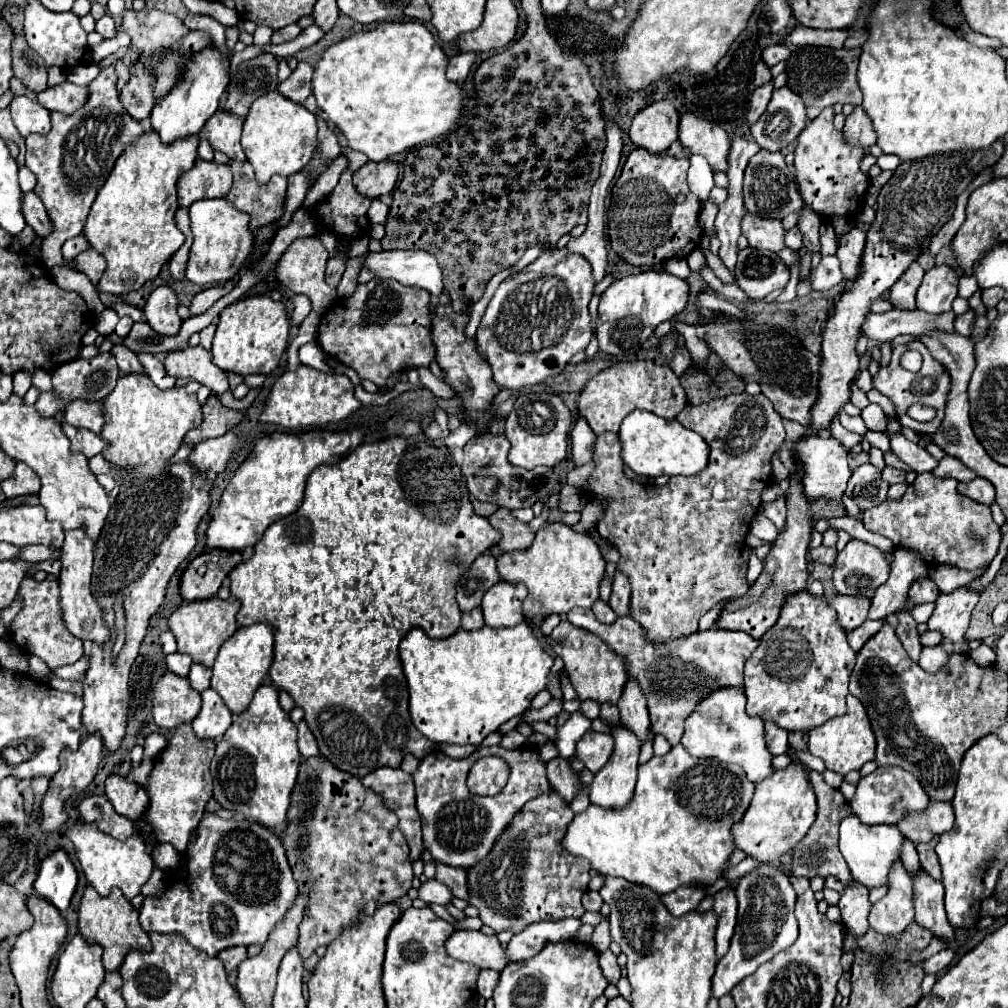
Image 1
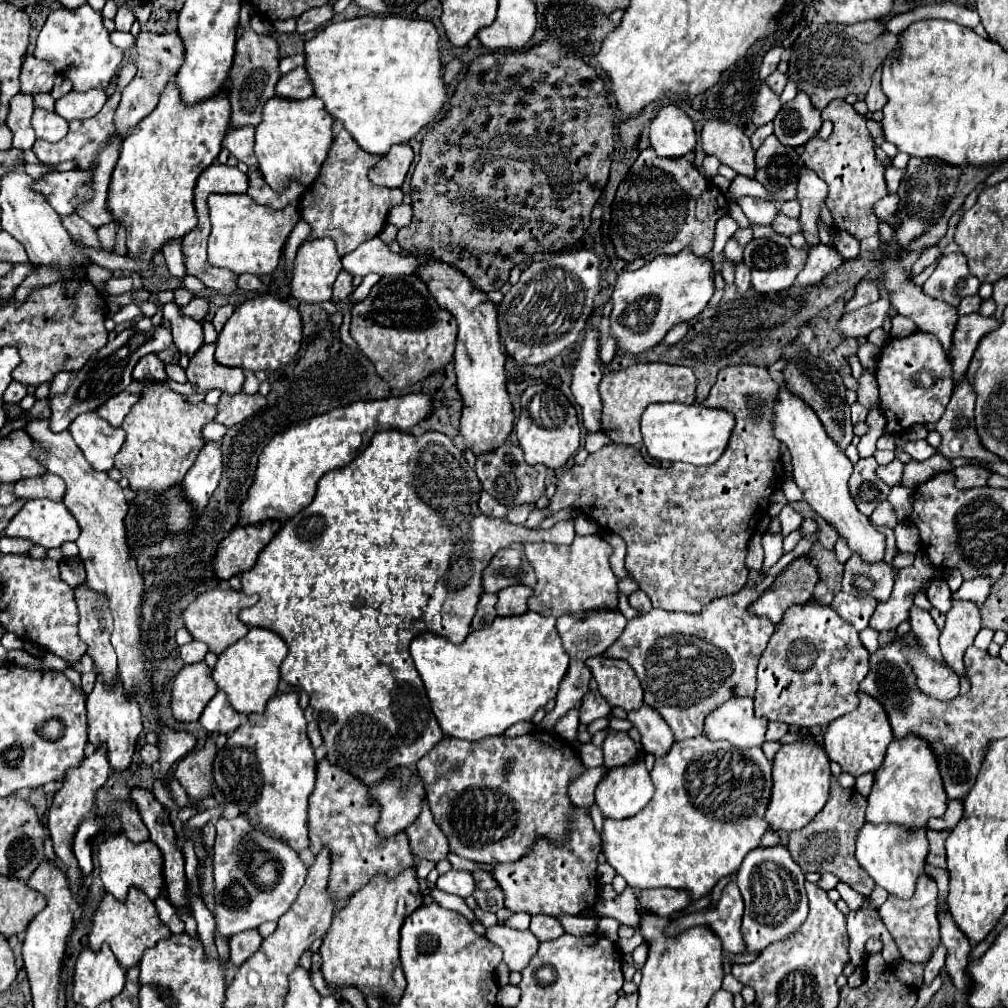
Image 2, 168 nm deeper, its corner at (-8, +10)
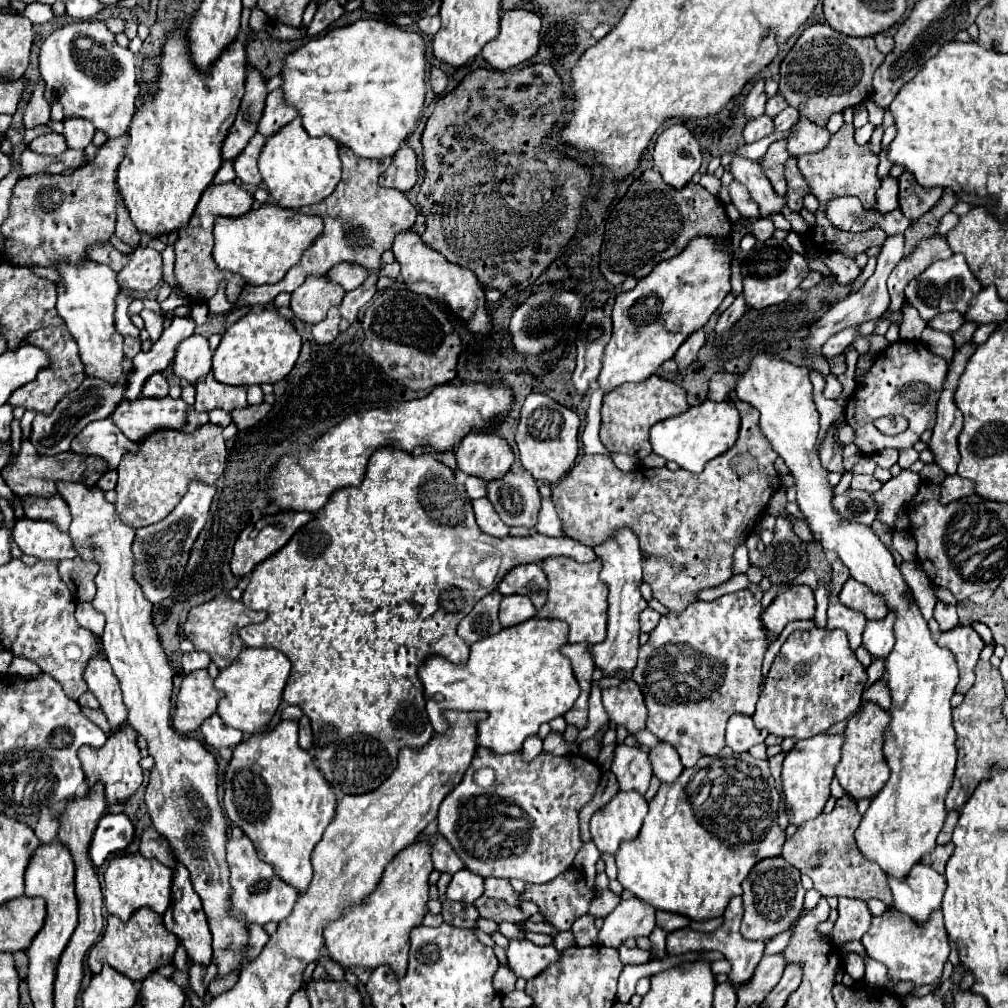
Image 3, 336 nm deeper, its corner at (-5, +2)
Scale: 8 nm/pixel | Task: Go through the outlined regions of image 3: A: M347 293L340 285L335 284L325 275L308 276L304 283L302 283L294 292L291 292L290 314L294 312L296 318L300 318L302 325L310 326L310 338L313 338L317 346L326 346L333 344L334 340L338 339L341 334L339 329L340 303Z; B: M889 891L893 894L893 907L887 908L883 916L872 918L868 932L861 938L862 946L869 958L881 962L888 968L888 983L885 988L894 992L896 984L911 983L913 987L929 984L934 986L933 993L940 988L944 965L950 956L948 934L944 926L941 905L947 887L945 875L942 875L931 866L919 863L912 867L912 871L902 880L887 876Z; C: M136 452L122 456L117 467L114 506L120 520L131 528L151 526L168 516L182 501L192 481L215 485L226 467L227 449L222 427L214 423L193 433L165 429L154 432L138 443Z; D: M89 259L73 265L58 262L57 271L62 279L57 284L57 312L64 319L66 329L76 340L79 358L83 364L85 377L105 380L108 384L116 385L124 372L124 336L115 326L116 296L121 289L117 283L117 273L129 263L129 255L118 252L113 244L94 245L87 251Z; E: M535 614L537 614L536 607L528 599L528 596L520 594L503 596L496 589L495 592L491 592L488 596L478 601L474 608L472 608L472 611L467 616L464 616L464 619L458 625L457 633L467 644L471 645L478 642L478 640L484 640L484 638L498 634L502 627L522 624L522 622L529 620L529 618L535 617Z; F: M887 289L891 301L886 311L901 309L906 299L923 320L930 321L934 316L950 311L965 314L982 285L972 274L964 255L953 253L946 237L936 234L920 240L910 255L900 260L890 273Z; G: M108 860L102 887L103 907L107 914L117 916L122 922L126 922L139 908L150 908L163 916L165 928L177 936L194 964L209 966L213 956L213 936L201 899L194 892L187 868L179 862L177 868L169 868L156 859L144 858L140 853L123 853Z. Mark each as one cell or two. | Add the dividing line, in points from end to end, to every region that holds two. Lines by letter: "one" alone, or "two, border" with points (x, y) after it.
A: two, border (338, 307), (333, 306), (323, 319), (310, 326)
B: two, border (892, 908), (906, 913), (918, 923), (923, 923), (936, 909), (940, 909)
C: one
D: two, border (89, 259), (104, 263), (117, 272)
E: two, border (503, 596), (498, 606), (498, 620), (503, 626)
F: two, border (953, 254), (947, 258), (932, 261), (916, 275), (904, 287), (905, 298)
G: two, border (173, 869), (171, 902), (163, 916)

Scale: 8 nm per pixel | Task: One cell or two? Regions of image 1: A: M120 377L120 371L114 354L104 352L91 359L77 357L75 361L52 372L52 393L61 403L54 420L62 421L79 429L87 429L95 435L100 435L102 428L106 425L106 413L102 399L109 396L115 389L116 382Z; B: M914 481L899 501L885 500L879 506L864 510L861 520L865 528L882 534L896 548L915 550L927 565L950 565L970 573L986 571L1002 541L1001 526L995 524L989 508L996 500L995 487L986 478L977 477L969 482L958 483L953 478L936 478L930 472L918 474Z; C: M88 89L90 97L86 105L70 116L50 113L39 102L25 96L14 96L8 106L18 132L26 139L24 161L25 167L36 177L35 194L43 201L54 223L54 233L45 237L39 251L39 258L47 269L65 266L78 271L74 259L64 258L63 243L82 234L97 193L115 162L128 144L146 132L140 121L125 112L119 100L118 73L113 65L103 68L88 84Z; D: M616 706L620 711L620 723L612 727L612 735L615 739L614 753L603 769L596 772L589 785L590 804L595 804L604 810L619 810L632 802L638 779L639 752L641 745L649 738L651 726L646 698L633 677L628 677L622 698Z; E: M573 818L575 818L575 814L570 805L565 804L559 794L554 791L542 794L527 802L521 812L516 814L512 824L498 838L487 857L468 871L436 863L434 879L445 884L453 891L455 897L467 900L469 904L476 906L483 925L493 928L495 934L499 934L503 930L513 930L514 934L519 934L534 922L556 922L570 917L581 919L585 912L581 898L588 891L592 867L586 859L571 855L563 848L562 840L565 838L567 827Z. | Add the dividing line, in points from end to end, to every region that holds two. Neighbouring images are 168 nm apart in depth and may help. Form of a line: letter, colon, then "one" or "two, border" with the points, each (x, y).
A: two, border (101, 401), (71, 401), (64, 409), (64, 420)
B: two, border (958, 483), (956, 489), (964, 496), (989, 506)
C: two, border (50, 113), (51, 127), (49, 131), (44, 135), (31, 133), (25, 138)
D: two, border (620, 722), (624, 728), (629, 730), (638, 739), (640, 745)
E: two, border (467, 871), (467, 886), (468, 900)

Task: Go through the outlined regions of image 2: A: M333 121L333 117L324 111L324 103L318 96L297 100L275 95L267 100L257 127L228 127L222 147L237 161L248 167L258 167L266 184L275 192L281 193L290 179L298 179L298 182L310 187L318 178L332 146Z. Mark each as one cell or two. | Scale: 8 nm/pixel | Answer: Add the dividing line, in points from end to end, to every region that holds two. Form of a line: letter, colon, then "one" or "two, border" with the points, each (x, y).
A: two, border (255, 127), (253, 150), (258, 166)

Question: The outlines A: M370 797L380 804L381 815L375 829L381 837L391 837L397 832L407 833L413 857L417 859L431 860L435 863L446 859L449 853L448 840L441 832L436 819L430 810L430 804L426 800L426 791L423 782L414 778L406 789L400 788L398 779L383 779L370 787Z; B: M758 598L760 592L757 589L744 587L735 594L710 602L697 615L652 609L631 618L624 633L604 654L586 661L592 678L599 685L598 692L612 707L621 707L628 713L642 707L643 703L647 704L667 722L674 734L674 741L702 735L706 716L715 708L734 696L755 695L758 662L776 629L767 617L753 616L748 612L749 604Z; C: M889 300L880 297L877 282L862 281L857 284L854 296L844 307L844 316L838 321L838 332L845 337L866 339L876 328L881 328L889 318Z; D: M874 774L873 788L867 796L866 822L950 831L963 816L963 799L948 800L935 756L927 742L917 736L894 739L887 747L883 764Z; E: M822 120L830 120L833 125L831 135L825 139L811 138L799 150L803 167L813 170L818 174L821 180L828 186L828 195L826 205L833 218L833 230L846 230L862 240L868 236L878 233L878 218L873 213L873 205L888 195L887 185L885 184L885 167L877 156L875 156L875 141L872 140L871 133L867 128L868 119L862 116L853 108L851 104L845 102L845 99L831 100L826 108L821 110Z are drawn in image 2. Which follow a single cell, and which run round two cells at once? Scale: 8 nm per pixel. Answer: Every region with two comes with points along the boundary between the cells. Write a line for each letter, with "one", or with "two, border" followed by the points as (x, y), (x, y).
A: two, border (425, 798), (421, 802), (419, 814), (403, 830)
B: two, border (603, 654), (621, 658), (632, 668), (643, 691), (644, 702)
C: two, border (880, 299), (862, 306), (844, 313)
D: two, border (948, 800), (944, 812), (940, 816), (932, 816), (927, 821), (927, 827)
E: one

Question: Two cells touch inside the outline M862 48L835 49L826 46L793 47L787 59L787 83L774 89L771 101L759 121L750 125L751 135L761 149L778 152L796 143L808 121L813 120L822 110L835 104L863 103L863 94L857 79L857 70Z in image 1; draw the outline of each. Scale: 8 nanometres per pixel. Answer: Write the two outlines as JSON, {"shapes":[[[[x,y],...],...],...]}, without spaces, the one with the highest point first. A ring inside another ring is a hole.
{"shapes":[[[[810,45],[792,48],[784,70],[788,78],[786,86],[803,100],[808,121],[835,104],[852,104],[853,107],[862,105],[863,94],[857,79],[861,54],[861,47],[835,49]]],[[[784,85],[774,89],[767,109],[755,125],[750,125],[750,131],[761,149],[778,152],[794,145],[807,123],[803,100]]]]}

